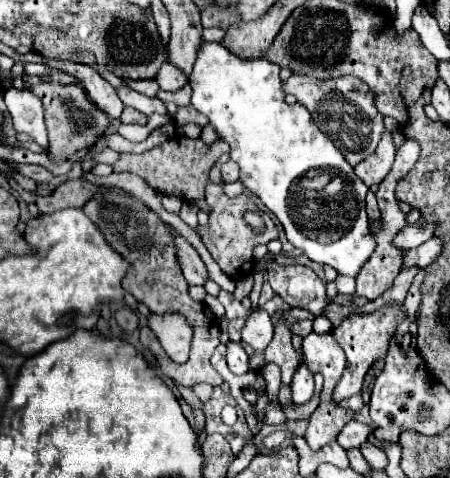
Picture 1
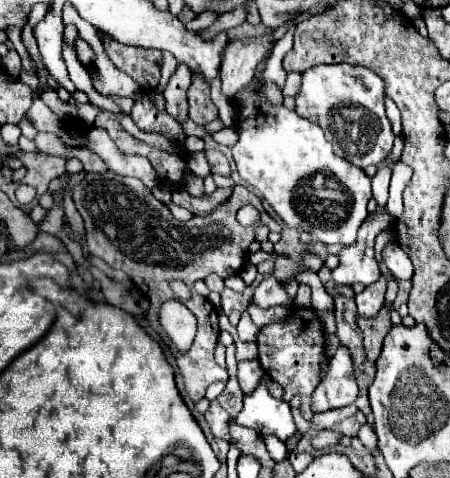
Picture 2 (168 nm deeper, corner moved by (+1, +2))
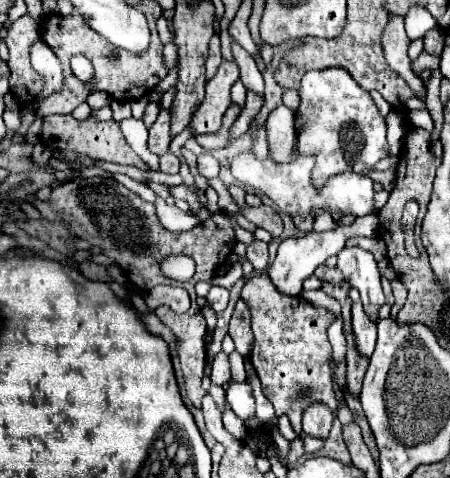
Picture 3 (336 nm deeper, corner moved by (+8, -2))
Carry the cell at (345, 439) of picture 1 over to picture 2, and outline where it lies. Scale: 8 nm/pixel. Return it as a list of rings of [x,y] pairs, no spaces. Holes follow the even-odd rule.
[[[323,430],[313,438],[313,448],[325,448],[331,444],[337,444],[343,438],[341,432],[333,432],[333,430]]]

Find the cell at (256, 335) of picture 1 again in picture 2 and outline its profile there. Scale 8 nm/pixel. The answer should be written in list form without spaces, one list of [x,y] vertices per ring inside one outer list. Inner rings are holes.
[[[267,276],[255,290],[255,296],[253,296],[253,304],[257,304],[259,308],[267,310],[275,304],[281,304],[281,306],[291,306],[293,300],[283,292],[281,284],[277,282],[275,276]]]

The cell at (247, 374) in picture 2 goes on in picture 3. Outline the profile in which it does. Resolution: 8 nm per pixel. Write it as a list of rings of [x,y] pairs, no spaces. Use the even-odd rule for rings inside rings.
[[[232,382],[228,392],[226,392],[226,400],[232,406],[232,410],[236,412],[236,416],[242,418],[244,422],[250,420],[256,414],[256,410],[254,410],[256,408],[254,394],[252,394],[250,384],[246,384],[246,382],[240,382],[240,384]]]

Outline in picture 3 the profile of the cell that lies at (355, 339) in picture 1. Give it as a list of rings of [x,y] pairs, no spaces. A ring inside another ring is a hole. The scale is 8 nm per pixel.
[[[312,404],[304,412],[304,418],[302,418],[304,434],[308,434],[312,438],[326,440],[328,432],[330,432],[330,426],[332,426],[332,420],[334,420],[334,412],[328,406],[324,406],[324,404]]]

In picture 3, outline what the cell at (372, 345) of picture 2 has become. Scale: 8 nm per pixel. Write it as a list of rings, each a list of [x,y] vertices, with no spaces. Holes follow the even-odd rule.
[[[354,340],[348,342],[348,354],[346,354],[346,362],[348,362],[348,390],[352,392],[352,396],[358,398],[360,388],[362,388],[362,378],[366,374],[368,368],[368,360],[360,358],[360,354],[356,354],[354,348]]]

